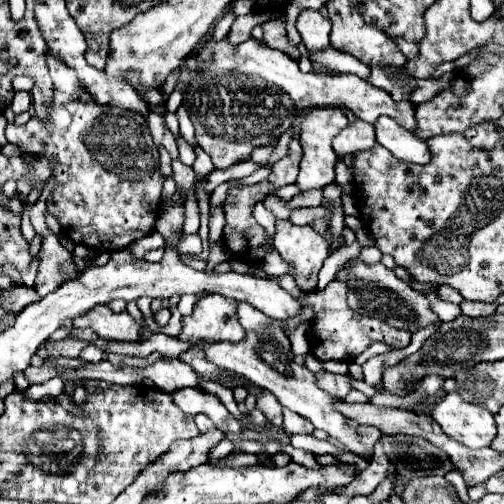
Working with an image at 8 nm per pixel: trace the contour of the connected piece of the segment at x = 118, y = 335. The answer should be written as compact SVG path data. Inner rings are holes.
M99 304L91 308L85 316L73 322L77 328L91 328L97 336L105 340L123 340L123 342L137 342L139 338L139 324L129 312L113 312L107 304Z

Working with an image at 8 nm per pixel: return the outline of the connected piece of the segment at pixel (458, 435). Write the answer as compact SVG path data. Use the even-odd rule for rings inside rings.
M447 392L429 414L447 436L467 448L485 448L495 438L493 414L479 404L465 402L457 392Z

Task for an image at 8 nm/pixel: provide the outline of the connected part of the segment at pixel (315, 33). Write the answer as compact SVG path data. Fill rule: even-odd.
M311 8L301 10L297 18L297 30L307 50L323 50L329 46L331 22L323 18L319 10L311 10Z

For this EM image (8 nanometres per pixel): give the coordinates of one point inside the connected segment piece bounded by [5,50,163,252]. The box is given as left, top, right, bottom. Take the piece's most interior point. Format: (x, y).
(107, 164)

